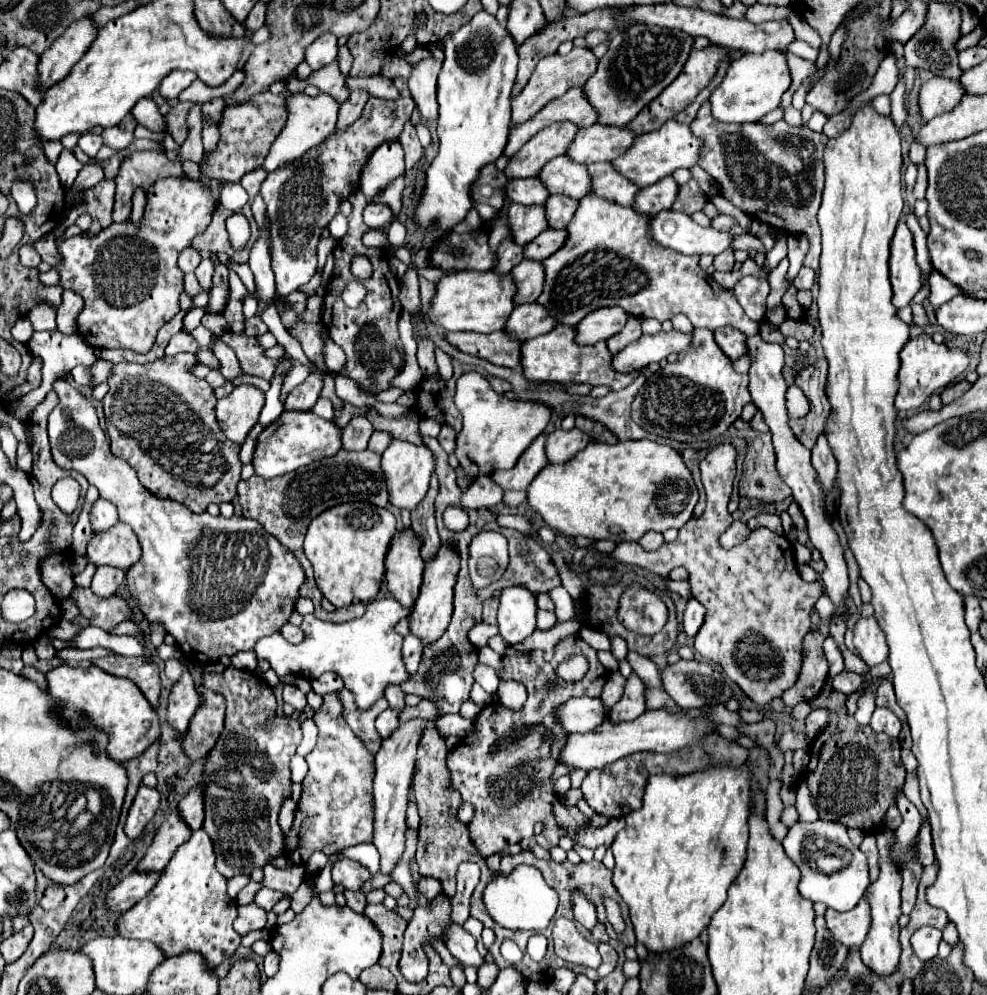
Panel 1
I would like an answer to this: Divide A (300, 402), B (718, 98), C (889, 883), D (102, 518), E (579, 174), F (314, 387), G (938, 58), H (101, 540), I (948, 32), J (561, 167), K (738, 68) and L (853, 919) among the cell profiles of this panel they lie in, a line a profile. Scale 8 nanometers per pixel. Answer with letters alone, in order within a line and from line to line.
A F
B K
C
D
E J
G I
H
L

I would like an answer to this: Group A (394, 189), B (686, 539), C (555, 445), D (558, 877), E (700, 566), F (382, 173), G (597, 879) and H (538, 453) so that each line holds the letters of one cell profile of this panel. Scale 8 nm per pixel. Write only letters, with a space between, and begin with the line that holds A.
A
B E
C
D G
F
H

